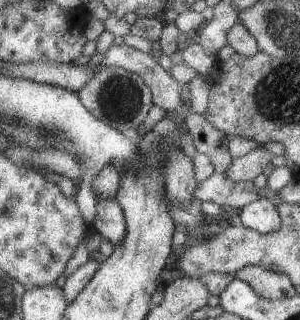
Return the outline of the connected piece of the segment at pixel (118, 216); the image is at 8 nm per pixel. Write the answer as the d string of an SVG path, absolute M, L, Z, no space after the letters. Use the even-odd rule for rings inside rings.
M117 198L96 200L97 215L91 226L116 247L128 233L123 207Z

